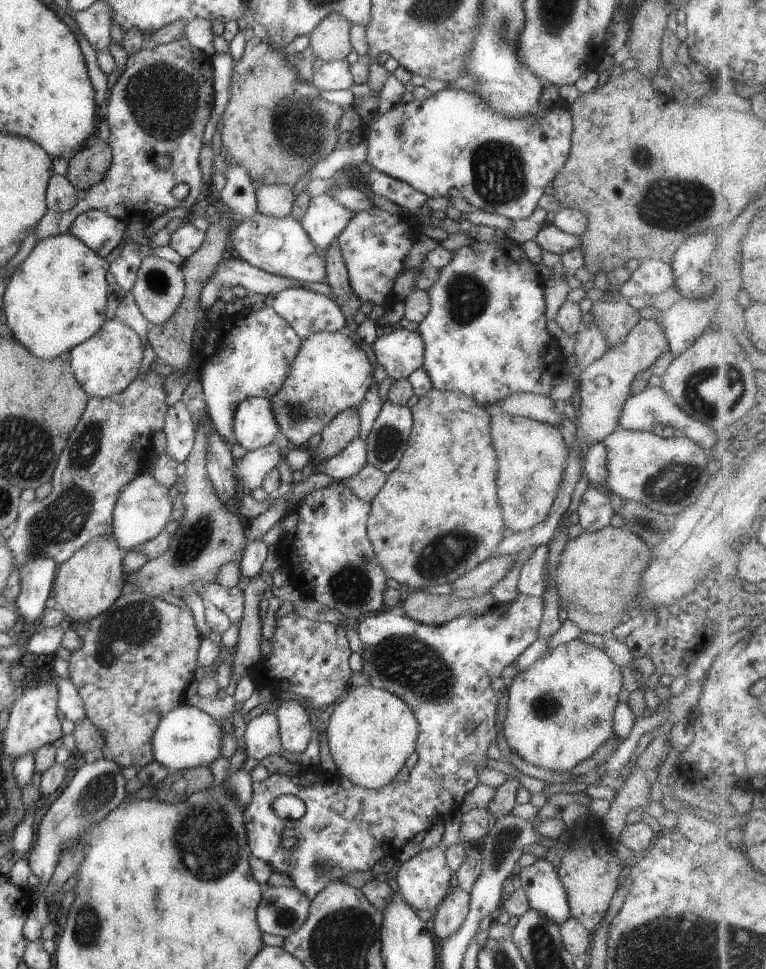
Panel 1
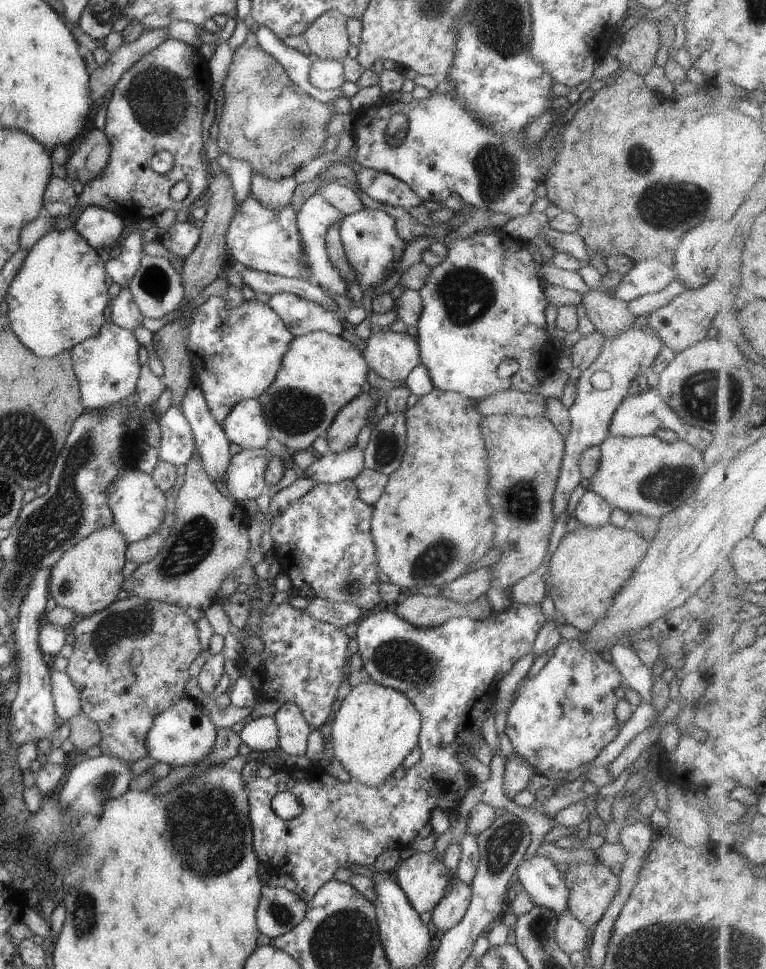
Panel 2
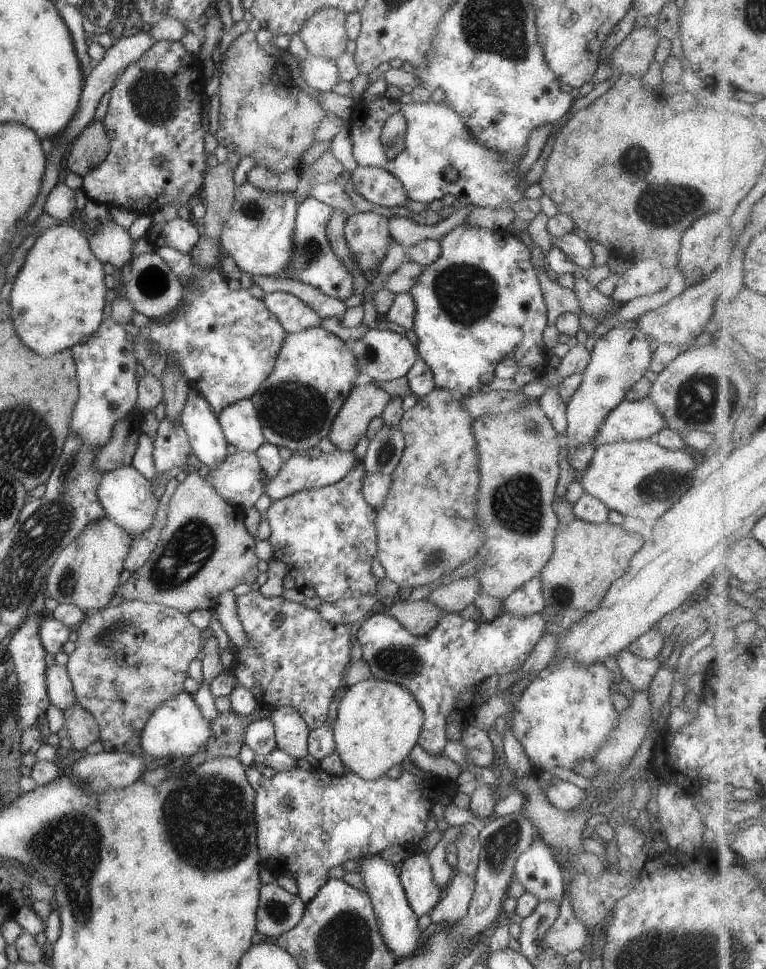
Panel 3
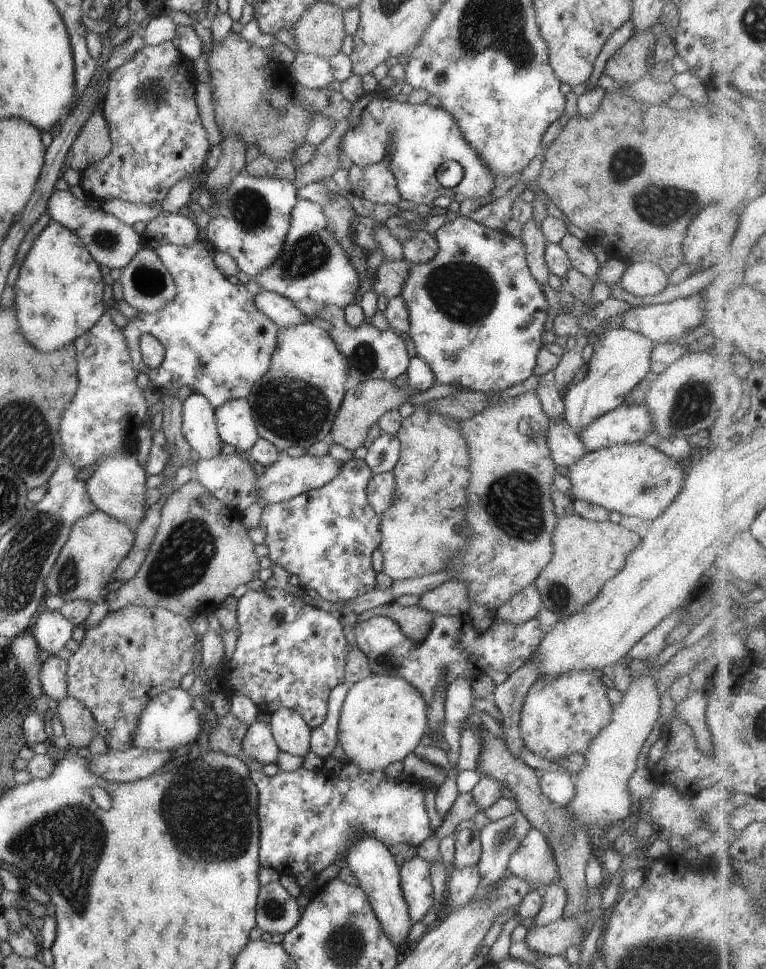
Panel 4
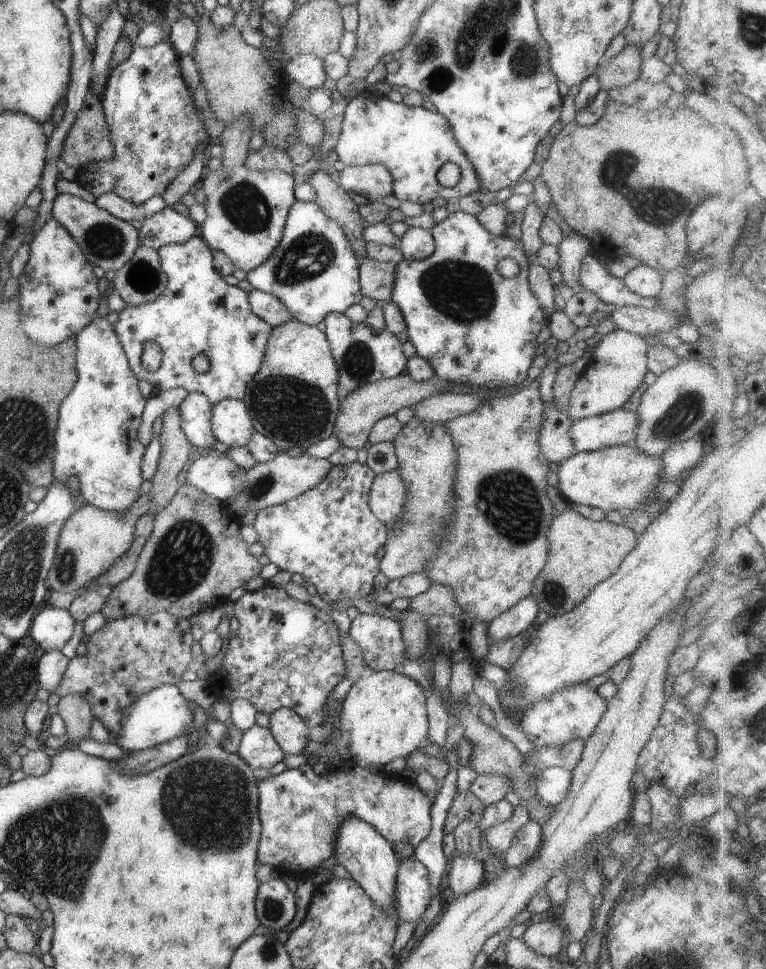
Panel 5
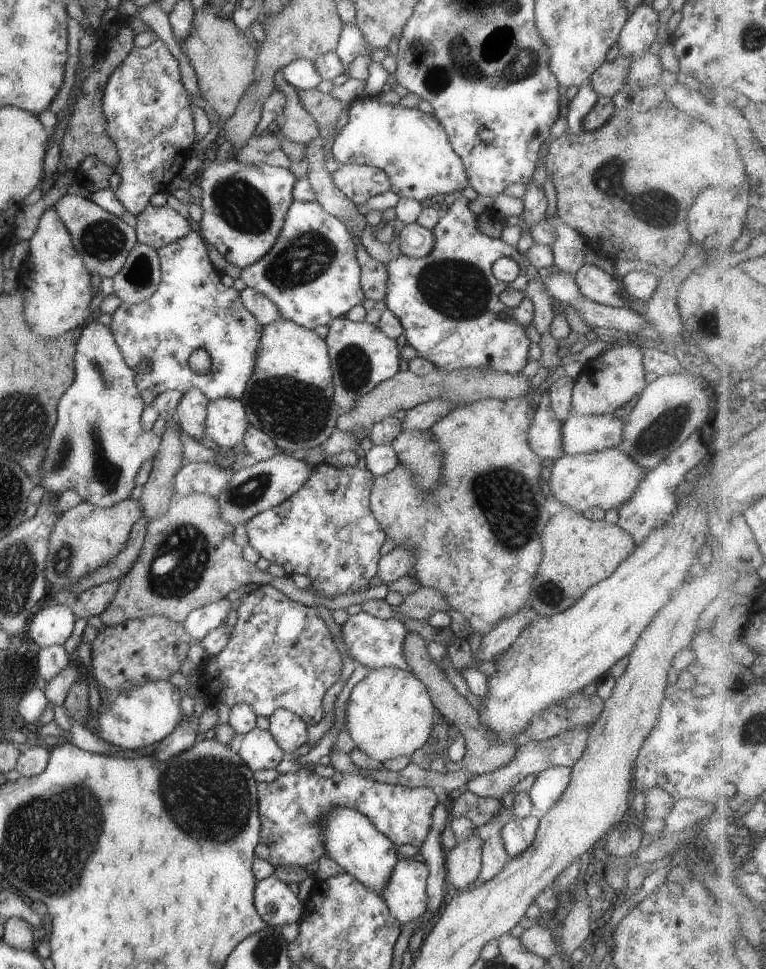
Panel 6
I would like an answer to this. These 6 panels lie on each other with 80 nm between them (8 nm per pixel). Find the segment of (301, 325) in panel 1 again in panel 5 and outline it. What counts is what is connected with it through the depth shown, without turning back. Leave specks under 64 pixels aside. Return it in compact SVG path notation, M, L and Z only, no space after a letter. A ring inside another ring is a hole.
M251 290L247 293L247 304L251 313L269 327L280 326L291 320L291 314L285 310L285 306L265 292Z

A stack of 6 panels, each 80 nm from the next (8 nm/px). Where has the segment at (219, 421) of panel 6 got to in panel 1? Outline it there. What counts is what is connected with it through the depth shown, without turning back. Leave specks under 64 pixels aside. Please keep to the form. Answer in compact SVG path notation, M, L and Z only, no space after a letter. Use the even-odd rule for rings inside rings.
M263 397L242 400L233 413L232 423L232 434L228 440L233 438L247 451L268 445L278 432L270 400Z

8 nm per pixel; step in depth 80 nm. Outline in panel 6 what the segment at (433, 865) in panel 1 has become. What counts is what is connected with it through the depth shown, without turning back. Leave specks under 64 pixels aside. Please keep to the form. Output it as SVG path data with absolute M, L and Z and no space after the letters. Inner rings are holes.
M399 857L391 868L379 896L400 925L420 918L425 912L427 876L427 866L417 857Z

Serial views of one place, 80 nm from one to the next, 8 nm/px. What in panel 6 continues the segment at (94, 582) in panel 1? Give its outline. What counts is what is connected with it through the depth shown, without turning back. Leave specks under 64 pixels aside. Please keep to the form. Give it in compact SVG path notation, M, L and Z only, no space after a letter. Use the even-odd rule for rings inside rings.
M126 499L108 508L93 507L84 501L57 516L49 536L45 556L45 578L53 588L67 588L83 574L105 566L125 547L133 524L141 517L135 500Z

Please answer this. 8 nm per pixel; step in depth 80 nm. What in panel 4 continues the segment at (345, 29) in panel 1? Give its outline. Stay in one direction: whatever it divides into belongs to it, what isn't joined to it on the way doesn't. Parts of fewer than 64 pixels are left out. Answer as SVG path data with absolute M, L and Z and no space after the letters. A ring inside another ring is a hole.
M315 1L290 30L299 53L311 53L328 60L337 54L346 37L342 10L331 3Z

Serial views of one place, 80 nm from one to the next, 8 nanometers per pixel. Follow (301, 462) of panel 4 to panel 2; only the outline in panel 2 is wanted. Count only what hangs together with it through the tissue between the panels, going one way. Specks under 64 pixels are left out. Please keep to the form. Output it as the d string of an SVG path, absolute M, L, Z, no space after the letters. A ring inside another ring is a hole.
M356 445L340 453L327 451L301 473L317 483L336 483L353 479L364 469L364 452Z

